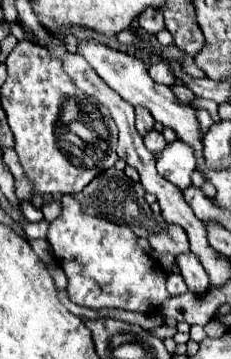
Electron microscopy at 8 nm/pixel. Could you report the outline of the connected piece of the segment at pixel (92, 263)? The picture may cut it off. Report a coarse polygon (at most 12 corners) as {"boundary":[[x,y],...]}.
{"boundary":[[72,195],[46,239],[72,303],[150,313],[166,271]]}

